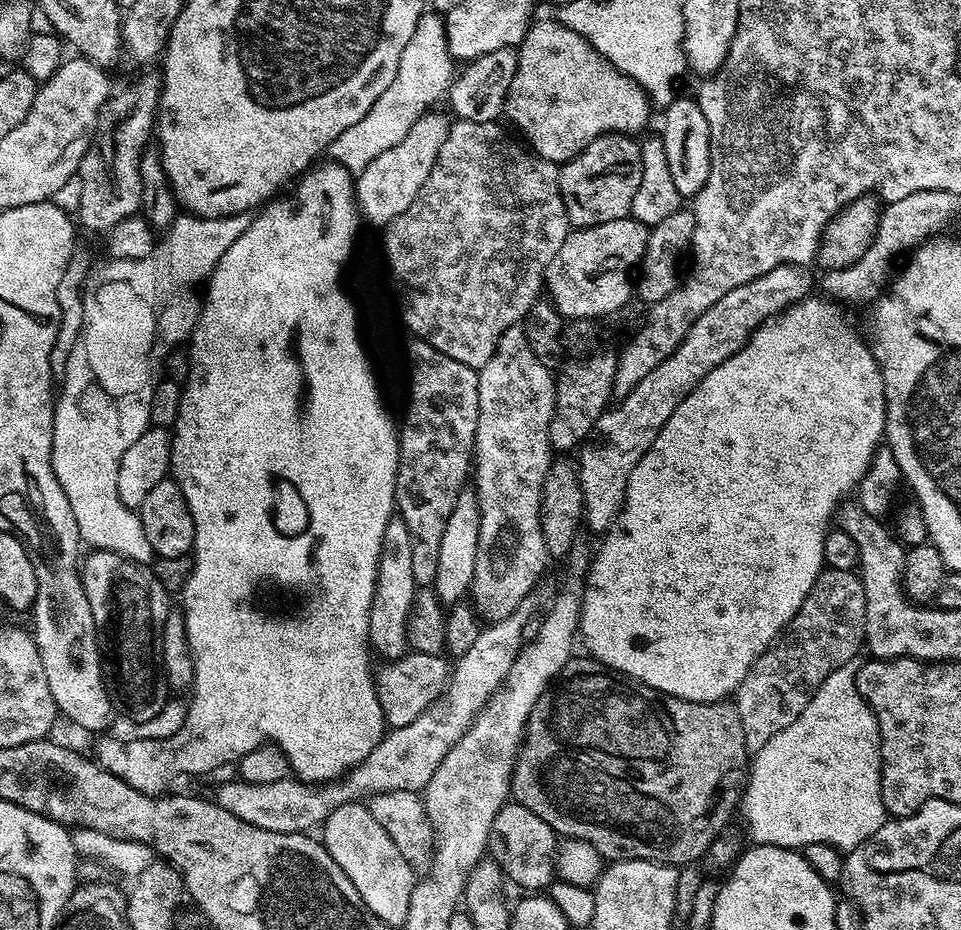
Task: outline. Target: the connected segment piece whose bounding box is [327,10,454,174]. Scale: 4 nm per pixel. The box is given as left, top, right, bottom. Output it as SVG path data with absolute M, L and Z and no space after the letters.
M435 10L425 11L418 18L418 26L414 26L410 42L406 42L406 50L402 50L402 58L398 58L398 74L394 74L394 82L386 86L378 102L366 110L359 122L354 122L354 126L342 130L342 134L334 138L327 155L348 172L359 174L363 168L370 166L370 162L374 162L374 158L378 158L378 154L390 150L390 146L398 146L416 119L429 111L439 96L441 99L447 93L454 79L452 67L454 61L448 53L443 15Z

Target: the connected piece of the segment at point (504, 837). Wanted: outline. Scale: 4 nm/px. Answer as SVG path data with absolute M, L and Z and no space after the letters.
M509 802L500 807L494 818L494 826L488 835L488 852L499 864L505 877L520 888L544 890L558 876L558 837L556 832L538 814L530 814L526 806Z

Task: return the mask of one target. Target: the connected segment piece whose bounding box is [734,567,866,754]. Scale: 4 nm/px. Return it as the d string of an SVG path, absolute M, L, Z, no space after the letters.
M825 567L820 577L814 582L810 594L806 594L806 602L802 602L798 614L794 614L792 621L773 640L772 645L760 655L758 662L750 666L746 678L742 678L742 682L735 690L734 703L742 718L749 753L760 752L762 746L766 746L766 742L770 742L770 738L778 734L778 730L786 730L786 726L790 726L790 722L794 722L794 718L798 718L798 714L806 710L806 702L814 698L818 686L822 686L822 682L826 682L826 678L830 678L834 670L853 663L857 659L855 656L859 654L860 648L862 652L865 647L865 626L866 594L859 575L855 571L847 572Z

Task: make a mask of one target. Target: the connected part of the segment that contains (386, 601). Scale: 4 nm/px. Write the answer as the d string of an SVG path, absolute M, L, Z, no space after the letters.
M393 518L386 526L386 534L382 536L382 550L378 558L378 578L374 598L370 606L370 626L368 627L368 643L371 651L376 652L385 661L398 660L409 651L408 619L412 604L416 600L418 585L414 582L412 555L410 555L410 530L406 530L406 522Z

